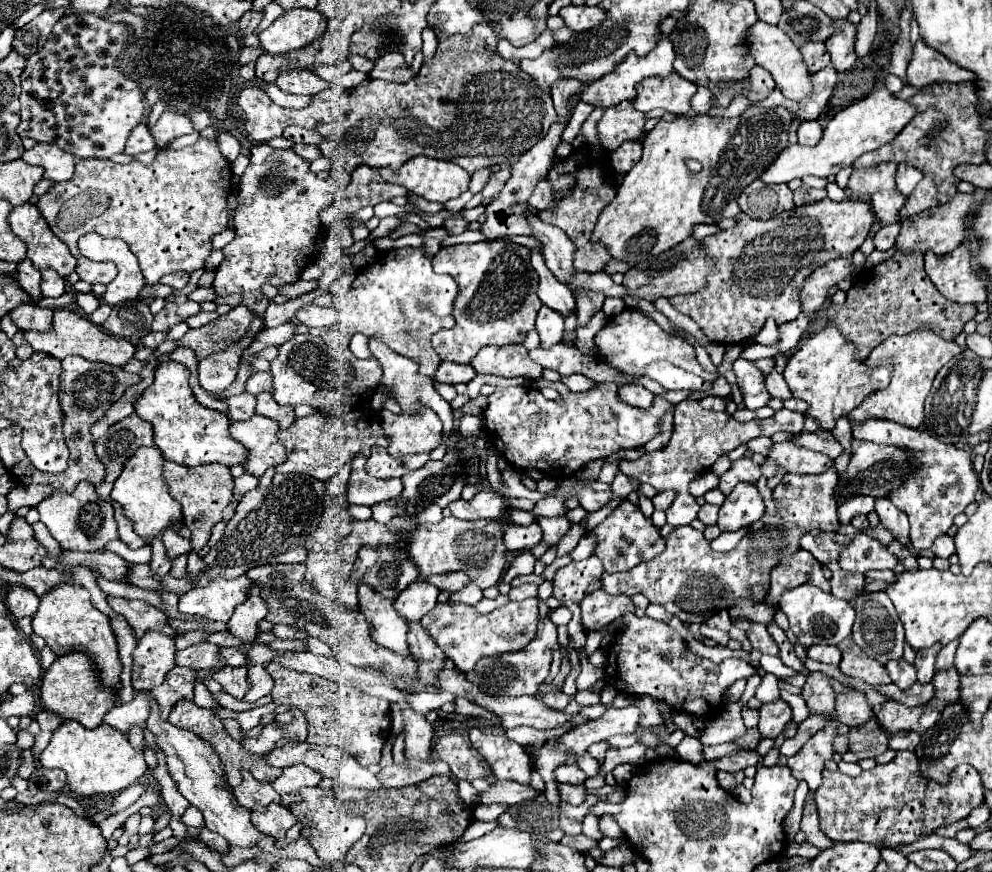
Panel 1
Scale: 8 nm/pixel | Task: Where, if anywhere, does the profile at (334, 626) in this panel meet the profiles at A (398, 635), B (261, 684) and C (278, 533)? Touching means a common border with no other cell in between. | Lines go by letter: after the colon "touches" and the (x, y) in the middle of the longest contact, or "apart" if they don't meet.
A: touches (375, 640)
B: apart
C: touches (275, 563)

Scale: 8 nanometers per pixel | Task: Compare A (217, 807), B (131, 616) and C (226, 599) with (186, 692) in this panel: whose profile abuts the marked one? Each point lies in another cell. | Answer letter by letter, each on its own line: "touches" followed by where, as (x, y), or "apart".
A: touches (158, 705)
B: apart
C: apart

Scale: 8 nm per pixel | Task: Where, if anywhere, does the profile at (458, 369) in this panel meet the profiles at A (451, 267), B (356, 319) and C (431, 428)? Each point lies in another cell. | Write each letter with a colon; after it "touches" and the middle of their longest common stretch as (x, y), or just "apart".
A: touches (455, 361)
B: touches (437, 369)
C: apart

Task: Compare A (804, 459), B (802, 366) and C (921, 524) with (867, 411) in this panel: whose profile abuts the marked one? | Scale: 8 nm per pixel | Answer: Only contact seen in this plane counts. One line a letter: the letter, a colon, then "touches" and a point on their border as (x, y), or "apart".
A: apart
B: touches (878, 388)
C: touches (882, 418)

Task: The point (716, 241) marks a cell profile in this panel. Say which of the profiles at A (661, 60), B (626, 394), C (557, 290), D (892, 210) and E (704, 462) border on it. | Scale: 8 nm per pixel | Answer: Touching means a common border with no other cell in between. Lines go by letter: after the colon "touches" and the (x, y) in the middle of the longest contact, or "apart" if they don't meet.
A: apart
B: apart
C: apart
D: touches (873, 210)
E: apart

